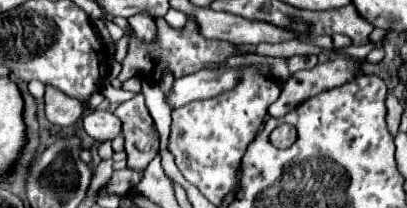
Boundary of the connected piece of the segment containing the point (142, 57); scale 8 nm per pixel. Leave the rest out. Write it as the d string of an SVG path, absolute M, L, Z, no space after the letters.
M157 19L157 39L153 43L139 41L133 35L133 29L129 29L127 35L131 37L131 43L129 43L127 57L123 61L123 69L117 77L121 83L127 81L129 77L135 77L137 71L141 71L143 75L149 75L149 79L153 79L153 81L159 81L165 67L171 67L175 77L183 77L187 73L195 73L195 71L203 69L205 63L211 63L211 61L217 63L217 61L225 61L231 55L239 55L239 51L231 43L205 39L203 35L199 35L199 29L197 29L195 21L187 21L187 25L183 29L171 29L165 23L165 19Z

